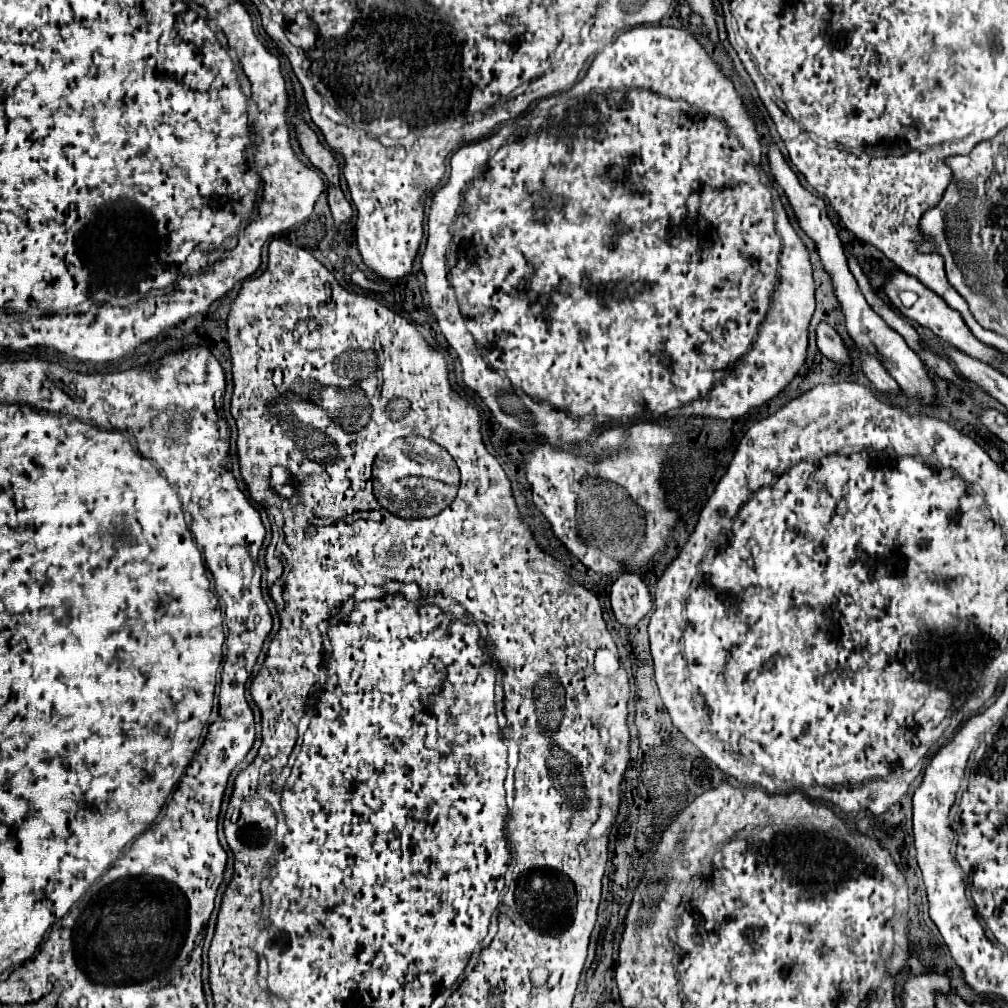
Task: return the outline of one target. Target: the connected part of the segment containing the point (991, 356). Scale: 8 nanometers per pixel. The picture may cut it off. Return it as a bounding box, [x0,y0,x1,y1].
[884,272,1004,364]

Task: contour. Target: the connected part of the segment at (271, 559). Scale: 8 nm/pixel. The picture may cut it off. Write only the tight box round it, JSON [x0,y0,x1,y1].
[265,530,283,586]

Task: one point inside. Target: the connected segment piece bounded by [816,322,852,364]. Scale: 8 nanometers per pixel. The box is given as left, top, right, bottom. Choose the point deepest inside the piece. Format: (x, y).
(830, 344)

